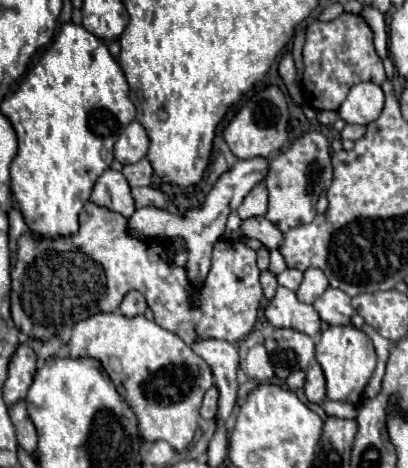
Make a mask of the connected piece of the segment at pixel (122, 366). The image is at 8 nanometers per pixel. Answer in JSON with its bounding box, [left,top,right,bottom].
[68,312,214,452]

